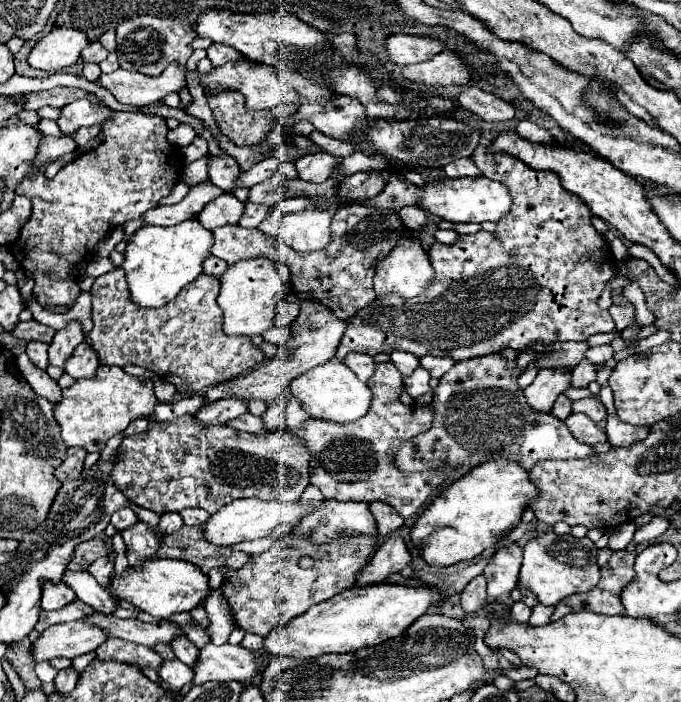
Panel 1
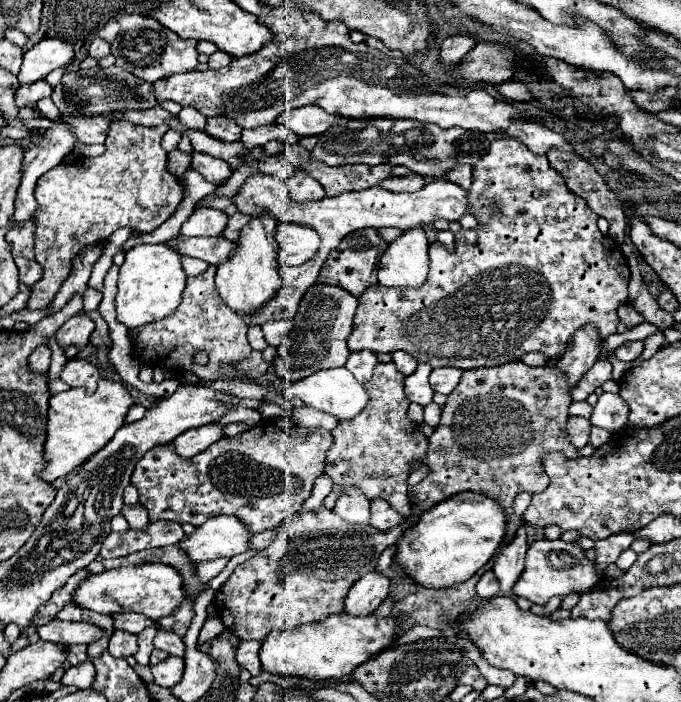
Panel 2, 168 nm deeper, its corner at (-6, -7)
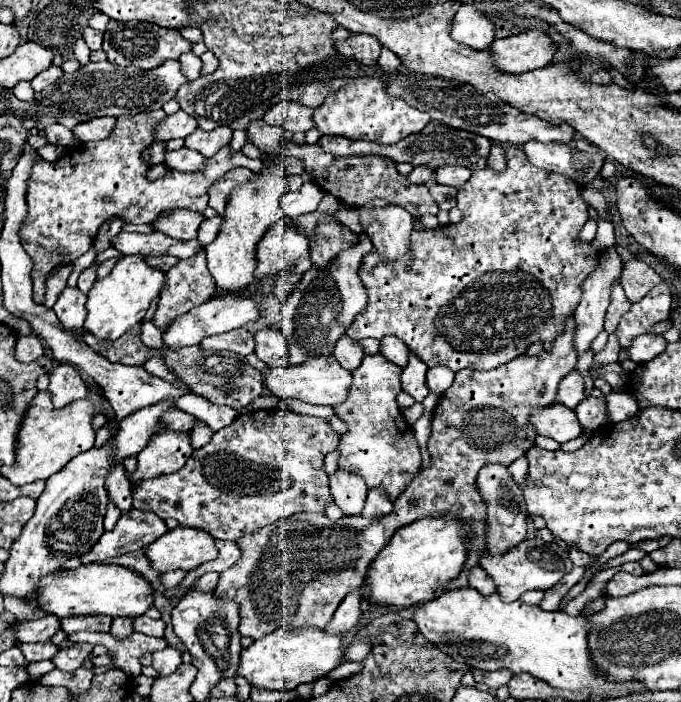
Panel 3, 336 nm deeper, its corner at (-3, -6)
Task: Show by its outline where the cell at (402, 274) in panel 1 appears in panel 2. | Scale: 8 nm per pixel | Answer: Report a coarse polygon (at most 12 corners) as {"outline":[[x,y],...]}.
{"outline":[[422,228],[394,240],[378,266],[378,284],[420,288],[428,276]]}

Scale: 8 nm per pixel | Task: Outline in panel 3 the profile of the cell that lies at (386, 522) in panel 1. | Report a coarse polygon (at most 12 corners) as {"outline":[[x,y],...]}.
{"outline":[[369,489],[361,517],[389,515],[393,503],[381,489]]}

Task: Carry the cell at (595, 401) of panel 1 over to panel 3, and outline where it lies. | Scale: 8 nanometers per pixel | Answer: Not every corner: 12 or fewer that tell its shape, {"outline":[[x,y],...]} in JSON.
{"outline":[[629,391],[607,395],[609,423],[619,423],[639,411]]}

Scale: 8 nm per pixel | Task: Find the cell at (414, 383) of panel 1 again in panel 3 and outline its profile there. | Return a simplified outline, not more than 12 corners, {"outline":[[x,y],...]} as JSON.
{"outline":[[417,355],[401,375],[401,387],[417,403],[429,395],[425,387],[427,367]]}

